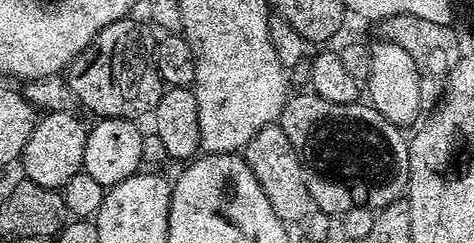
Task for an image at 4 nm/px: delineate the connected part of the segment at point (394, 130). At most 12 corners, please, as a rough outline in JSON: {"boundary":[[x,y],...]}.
{"boundary":[[288,97],[277,124],[328,216],[393,206],[411,147],[370,104]]}

